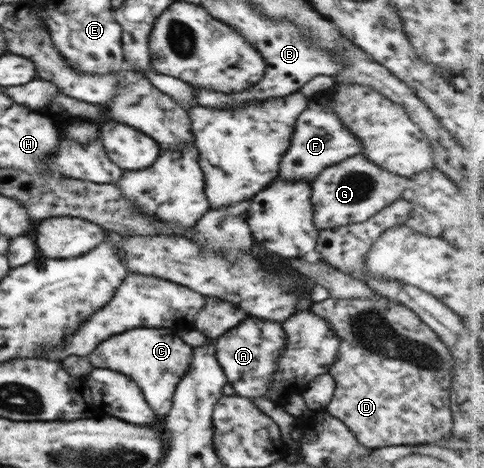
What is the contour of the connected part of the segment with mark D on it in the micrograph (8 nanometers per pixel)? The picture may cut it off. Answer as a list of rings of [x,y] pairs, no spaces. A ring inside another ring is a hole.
[[[383,297],[335,299],[314,302],[309,309],[322,317],[339,338],[337,361],[328,374],[335,380],[335,391],[325,410],[340,419],[362,446],[373,448],[435,444],[452,437],[453,414],[450,389],[455,360],[449,348],[416,313],[397,301]]]

